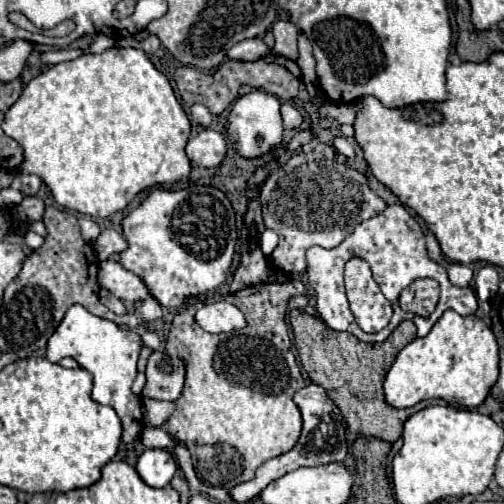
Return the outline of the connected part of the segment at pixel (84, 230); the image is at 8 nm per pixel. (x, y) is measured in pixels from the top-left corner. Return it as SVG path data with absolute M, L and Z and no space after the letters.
M79 218L79 224L81 224L81 234L83 234L83 238L87 242L93 242L101 232L99 224L95 220L91 220L91 218Z

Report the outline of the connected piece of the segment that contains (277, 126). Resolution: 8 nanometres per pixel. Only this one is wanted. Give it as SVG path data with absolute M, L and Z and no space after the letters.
M253 90L245 96L241 96L227 118L227 134L235 146L235 150L243 156L243 158L259 158L263 154L267 154L271 148L279 146L283 140L283 120L281 120L281 112L279 112L279 100L273 94L267 94L263 90Z

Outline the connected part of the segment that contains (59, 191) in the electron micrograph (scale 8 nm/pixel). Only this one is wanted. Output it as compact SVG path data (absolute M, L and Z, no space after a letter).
M113 46L113 48L105 50L103 54L83 54L83 56L75 58L75 60L59 62L59 64L51 66L49 70L41 72L39 76L35 76L31 82L27 82L23 86L23 92L21 92L19 100L7 110L1 128L3 128L3 132L7 136L17 140L21 144L21 148L23 148L23 164L17 168L17 172L39 176L47 184L47 188L51 190L51 194L53 194L53 198L55 198L55 202L59 206L65 206L69 210L75 210L75 212L81 212L81 214L87 214L87 216L93 216L93 218L109 218L117 210L123 210L147 186L183 180L183 178L189 176L189 170L191 170L191 162L189 162L189 158L185 154L185 144L189 140L189 130L191 130L189 118L187 118L183 106L179 104L179 100L175 98L175 92L171 88L167 76L161 74L153 66L149 56L141 48Z

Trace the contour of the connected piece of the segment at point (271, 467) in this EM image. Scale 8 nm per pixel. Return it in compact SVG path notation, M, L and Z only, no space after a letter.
M309 384L301 390L295 392L295 402L303 414L303 430L301 430L301 438L295 444L295 448L291 448L289 452L275 456L267 462L263 462L255 476L247 482L241 482L237 486L233 486L229 490L229 496L235 502L249 502L253 496L257 496L271 480L277 480L279 476L297 470L301 466L323 466L323 464L331 464L331 462L343 462L347 456L347 438L345 438L345 418L339 412L339 408L333 404L333 400L327 396L327 392L317 386L317 384Z

